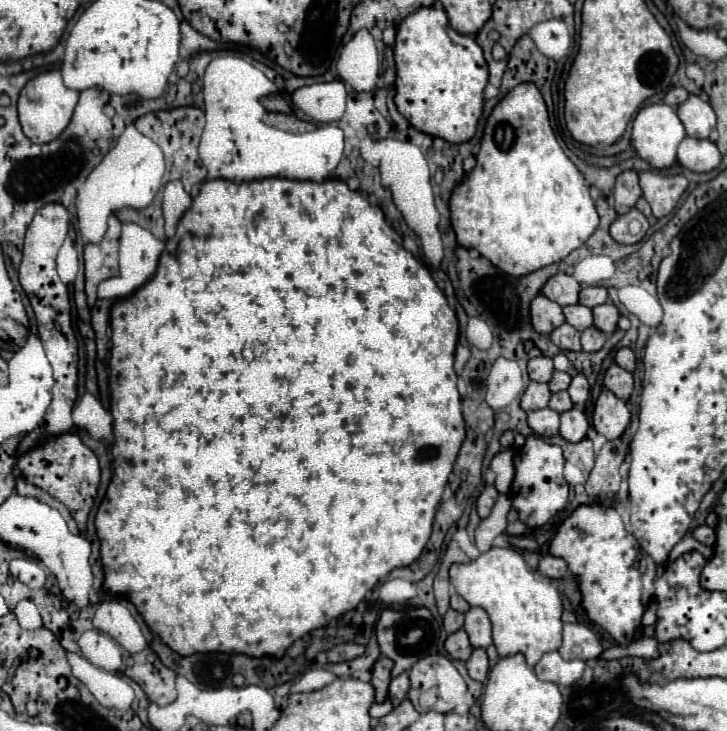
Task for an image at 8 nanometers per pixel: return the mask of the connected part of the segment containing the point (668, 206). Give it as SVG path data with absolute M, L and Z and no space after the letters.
M640 171L640 187L644 199L650 203L654 217L666 217L672 213L682 193L688 189L684 175L660 175L656 171Z

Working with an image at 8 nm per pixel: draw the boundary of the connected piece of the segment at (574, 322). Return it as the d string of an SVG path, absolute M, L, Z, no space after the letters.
M568 305L568 307L564 307L564 317L578 331L586 331L588 327L592 327L592 321L594 321L592 319L592 309L584 307L584 305Z

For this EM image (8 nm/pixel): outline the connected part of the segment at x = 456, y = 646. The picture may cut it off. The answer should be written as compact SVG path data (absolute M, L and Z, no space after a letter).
M460 629L456 633L452 633L446 643L444 643L446 651L452 655L452 659L458 659L458 661L468 661L470 655L472 655L472 647L470 647L470 641L468 641L468 635Z

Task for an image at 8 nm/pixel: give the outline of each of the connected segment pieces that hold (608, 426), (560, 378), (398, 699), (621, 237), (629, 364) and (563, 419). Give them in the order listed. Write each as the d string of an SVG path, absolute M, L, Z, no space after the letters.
M604 389L594 405L592 421L594 421L594 429L612 441L612 439L618 439L628 427L630 409L626 401L618 399L616 395L612 395L612 391Z
M554 371L554 377L552 377L552 381L550 381L548 385L550 385L550 391L552 391L552 393L558 393L558 391L568 389L570 381L572 381L572 375L570 375L570 373L564 373L564 371Z
M404 671L402 675L394 677L392 683L390 683L390 693L388 693L388 699L392 701L394 707L398 707L406 695L408 695L408 689L410 689L410 679L408 679L408 671Z
M630 209L626 215L620 215L612 227L610 227L610 235L624 245L634 245L638 241L644 239L644 235L648 233L650 223L648 219L638 211L638 209Z
M622 347L622 349L618 349L618 353L616 353L616 363L618 363L620 367L624 367L626 371L634 371L634 367L636 367L634 351L632 351L630 347Z
M570 409L560 415L560 435L566 441L572 441L572 443L582 441L586 437L588 427L590 427L590 423L588 423L586 415L578 409Z

